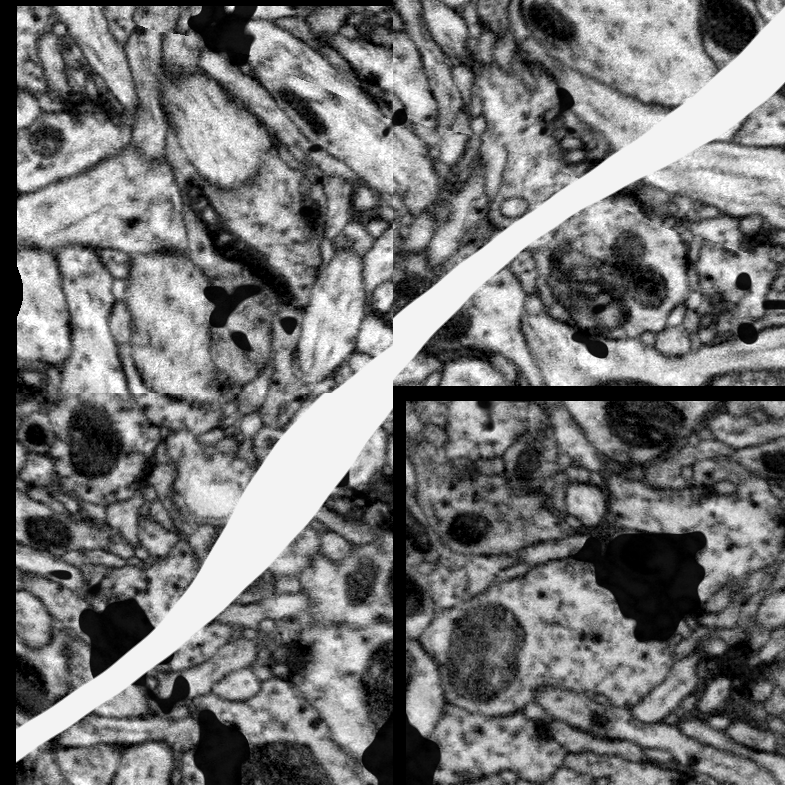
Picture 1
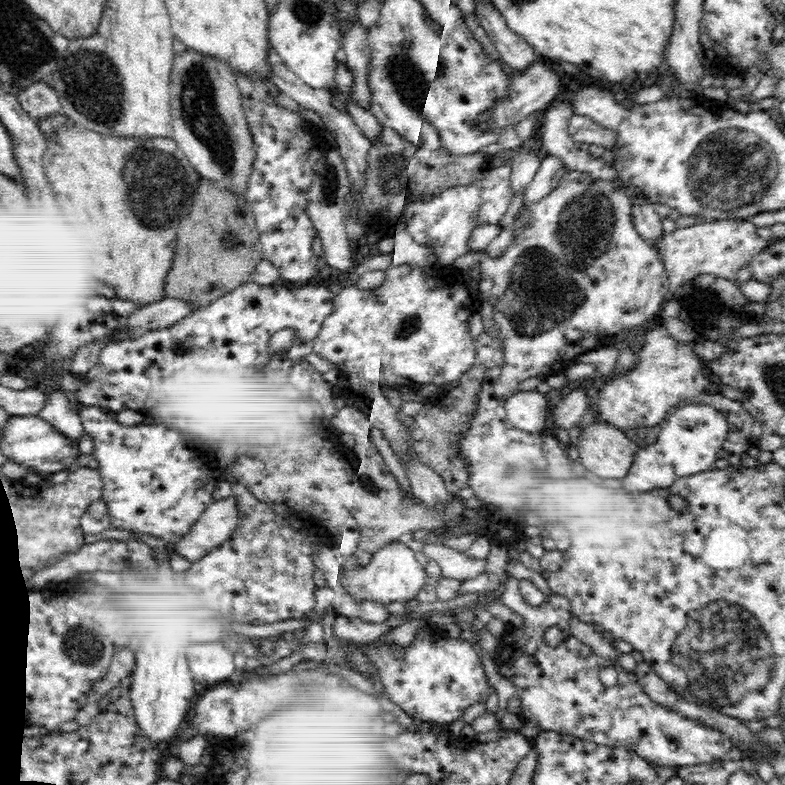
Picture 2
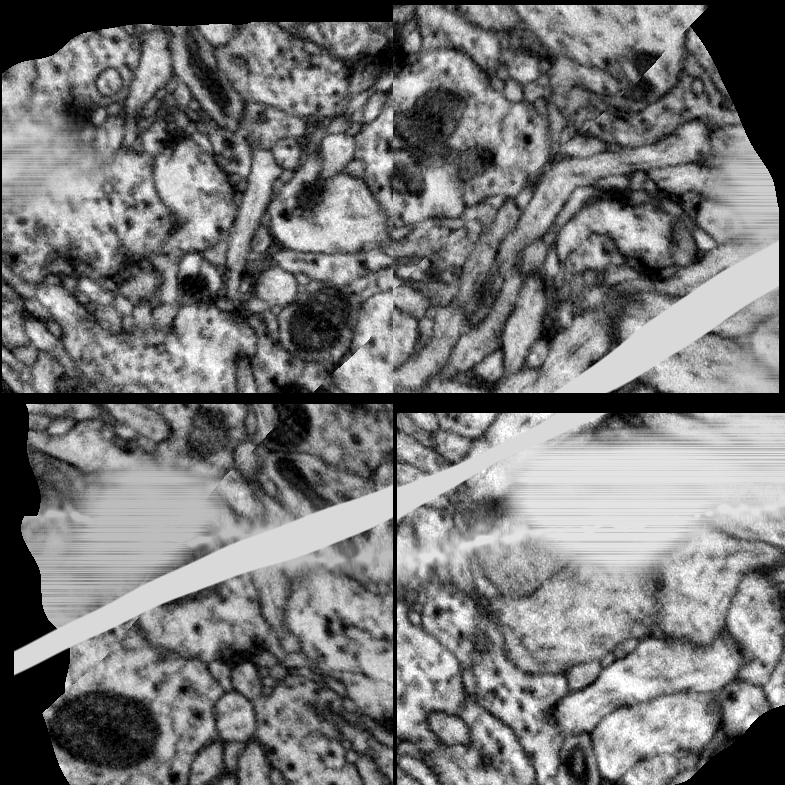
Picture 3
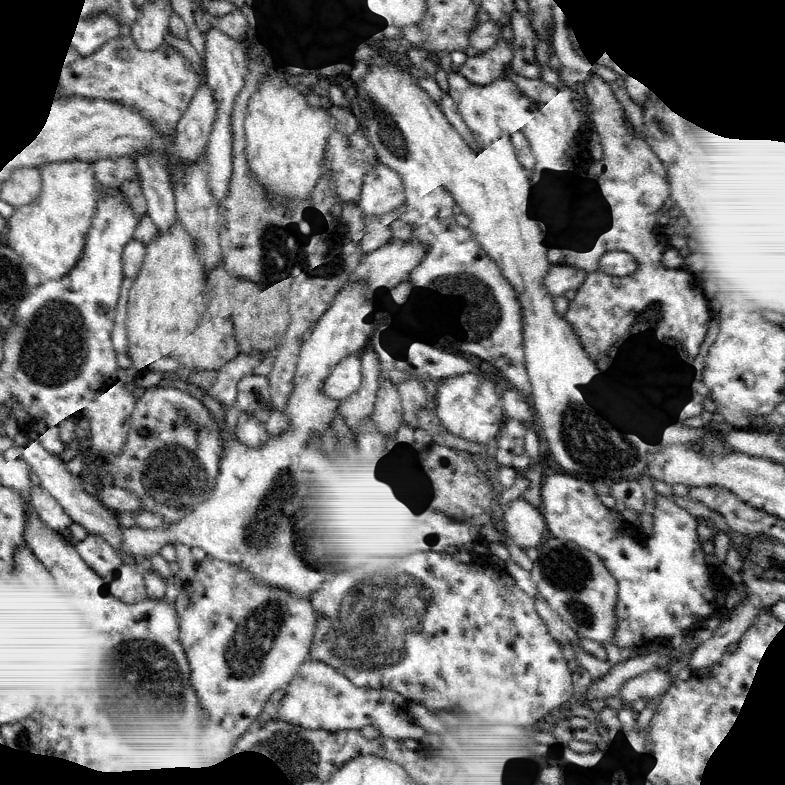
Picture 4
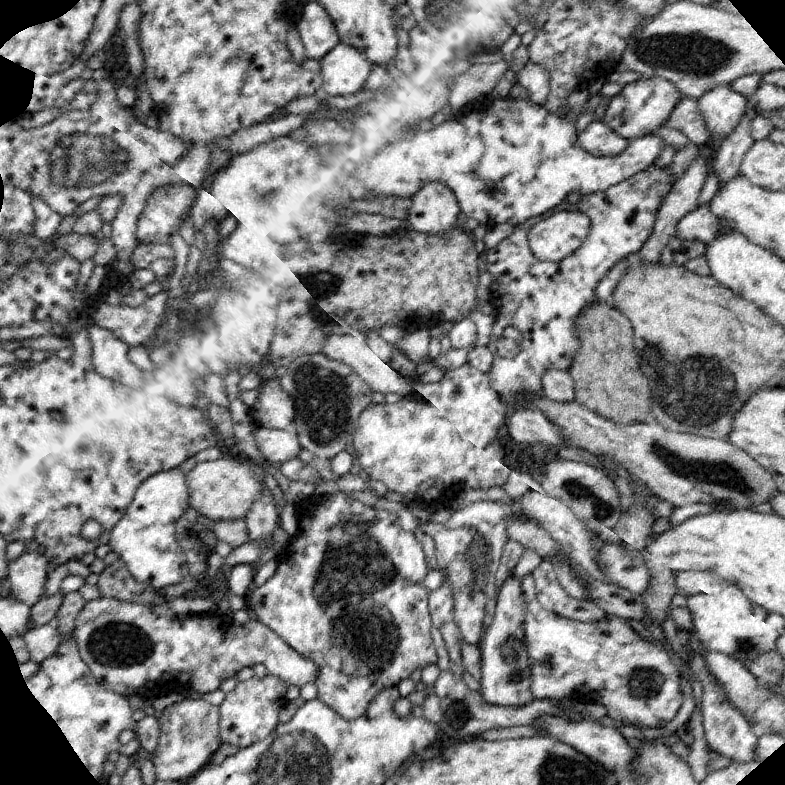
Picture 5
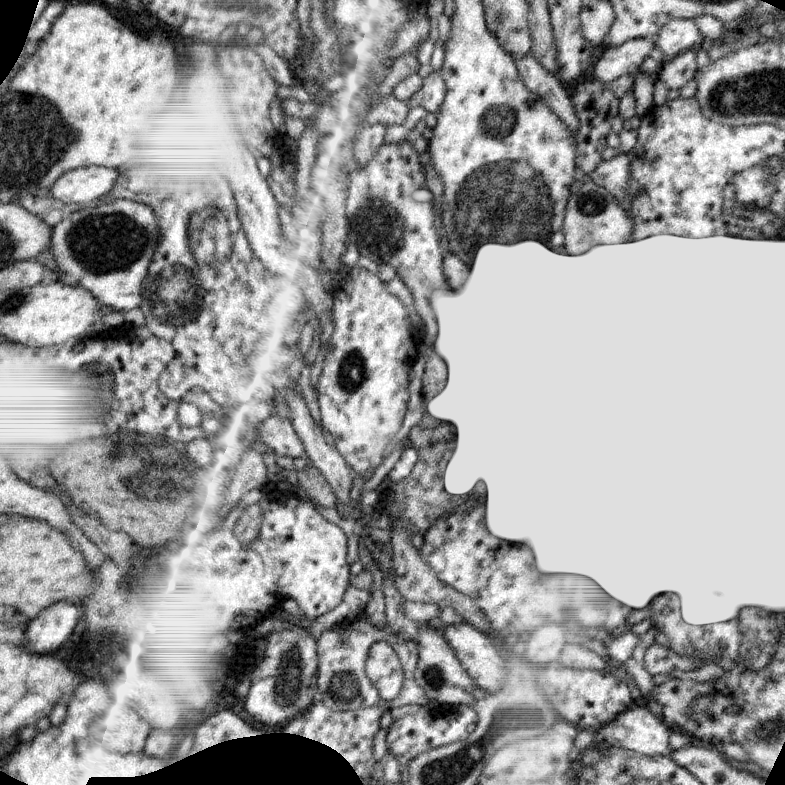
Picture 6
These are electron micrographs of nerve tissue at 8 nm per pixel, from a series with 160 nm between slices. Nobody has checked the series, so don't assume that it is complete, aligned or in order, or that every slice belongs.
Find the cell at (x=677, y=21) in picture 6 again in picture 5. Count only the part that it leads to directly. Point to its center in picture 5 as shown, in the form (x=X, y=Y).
(x=26, y=579)

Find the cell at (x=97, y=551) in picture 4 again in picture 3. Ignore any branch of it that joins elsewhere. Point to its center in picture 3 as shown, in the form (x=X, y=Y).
(x=306, y=750)

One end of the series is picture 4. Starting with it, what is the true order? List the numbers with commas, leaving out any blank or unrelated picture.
4, 1, 3, 5, 2, 6

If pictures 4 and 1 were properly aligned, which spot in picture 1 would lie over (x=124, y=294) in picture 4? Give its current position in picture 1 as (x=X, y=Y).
(x=136, y=373)

